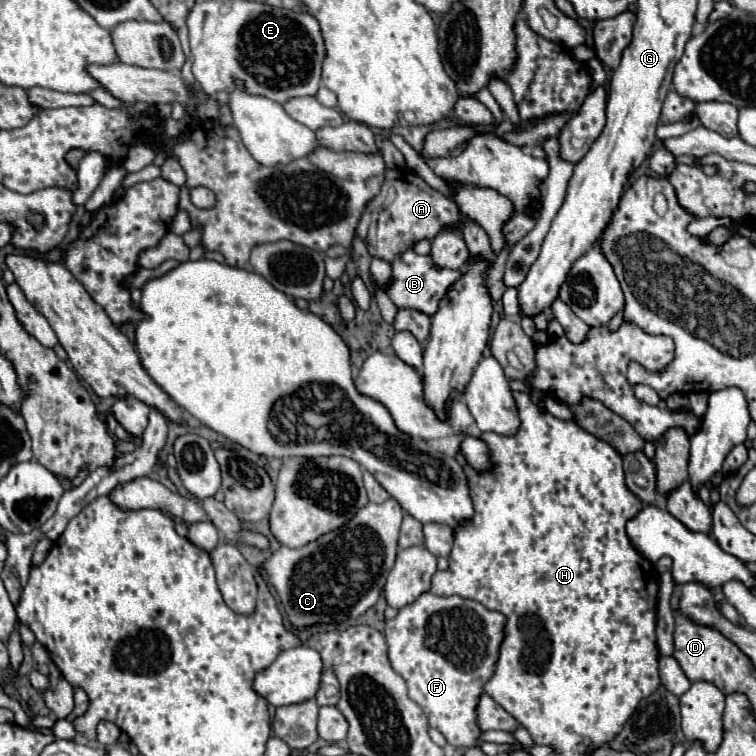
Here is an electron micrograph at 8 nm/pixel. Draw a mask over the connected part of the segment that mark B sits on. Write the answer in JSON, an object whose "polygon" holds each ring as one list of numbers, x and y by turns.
{"polygon":[[414,250,404,252,402,256,396,256,396,260,392,262,392,272,394,272,394,280,392,286,388,286,388,296,390,300,400,308,412,308,418,312,424,312,428,316,434,316,438,310,440,300,444,298,444,294,448,292,448,288,460,280,460,276,464,274,462,270,448,270,448,268,440,268,432,262,430,256,420,256]]}

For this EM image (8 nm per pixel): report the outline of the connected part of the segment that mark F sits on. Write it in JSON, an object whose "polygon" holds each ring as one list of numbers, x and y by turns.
{"polygon":[[432,592,422,594,416,602,404,606,400,614,386,622,388,658,392,668,406,680,408,696,424,710,432,728,440,730,448,744,454,748,480,746,480,726,476,722,476,706,484,692,484,684,492,678,494,666,504,640,506,616,496,610,488,610,476,600,462,596,438,596]]}

